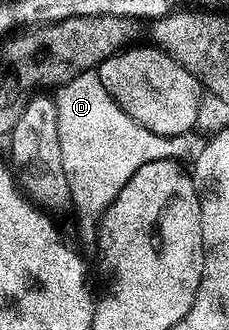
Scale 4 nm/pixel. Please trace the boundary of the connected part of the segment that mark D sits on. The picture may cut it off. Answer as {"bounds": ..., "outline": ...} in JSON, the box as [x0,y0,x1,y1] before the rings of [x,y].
{"bounds":[55,70,206,244],"outline":[[[96,70],[83,72],[60,86],[55,101],[63,172],[69,181],[71,209],[77,213],[77,224],[89,244],[96,243],[101,215],[115,196],[119,196],[123,184],[127,184],[127,180],[131,180],[143,164],[164,158],[192,160],[205,147],[206,139],[193,134],[197,132],[178,132],[170,136],[143,128],[132,116],[123,112],[123,108],[119,108],[109,90],[103,88],[103,80],[99,80]]]}

